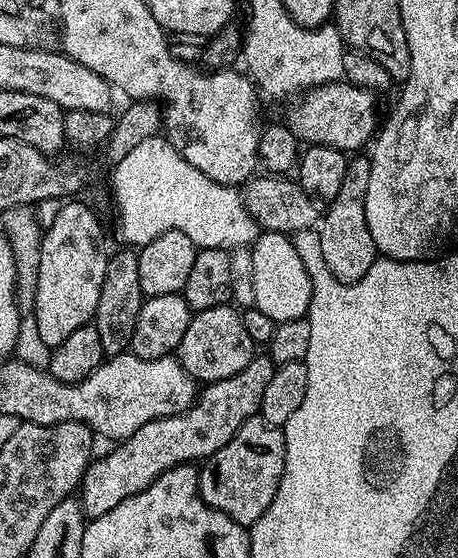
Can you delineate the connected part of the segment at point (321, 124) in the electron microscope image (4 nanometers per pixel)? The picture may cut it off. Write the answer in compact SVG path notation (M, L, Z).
M329 82L315 90L307 90L297 100L291 101L284 125L298 137L299 143L331 146L343 152L358 152L366 141L367 145L375 137L380 126L378 106L374 103L374 98L375 91L353 86L351 82Z

